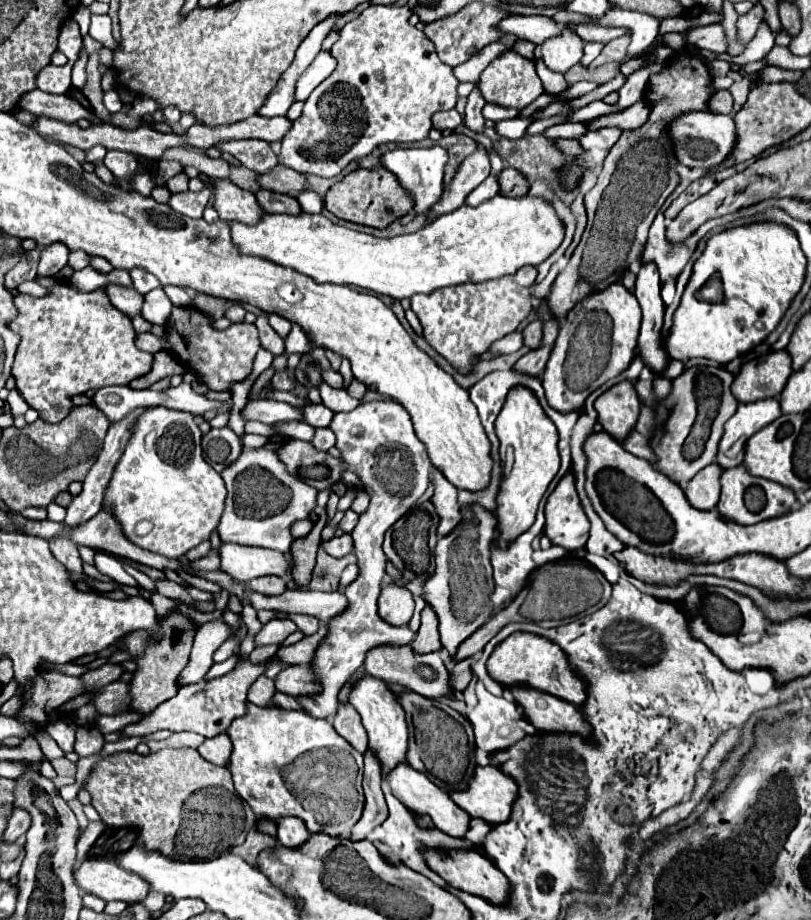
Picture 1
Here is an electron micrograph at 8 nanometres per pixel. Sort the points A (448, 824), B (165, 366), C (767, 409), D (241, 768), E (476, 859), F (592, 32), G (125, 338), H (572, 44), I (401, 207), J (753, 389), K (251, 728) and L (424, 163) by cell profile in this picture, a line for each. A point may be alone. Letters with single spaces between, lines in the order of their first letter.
A
B
C
D K
E
F
G
H
I
J
L

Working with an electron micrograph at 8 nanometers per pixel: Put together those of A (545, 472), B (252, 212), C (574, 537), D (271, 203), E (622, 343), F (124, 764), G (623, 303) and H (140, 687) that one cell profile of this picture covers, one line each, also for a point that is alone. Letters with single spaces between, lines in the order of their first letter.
A
B
C
D
E G
F
H

